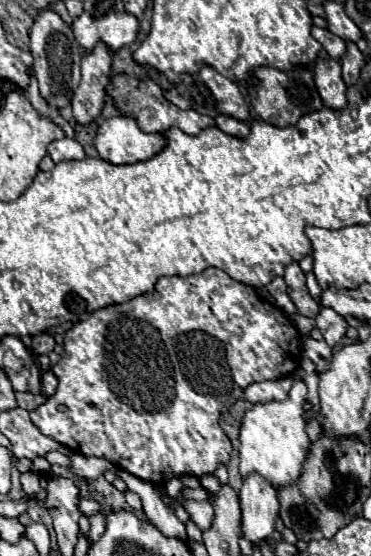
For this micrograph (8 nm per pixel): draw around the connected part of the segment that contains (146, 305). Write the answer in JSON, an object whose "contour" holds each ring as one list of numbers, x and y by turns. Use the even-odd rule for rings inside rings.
{"contour":[[208,267,198,275,188,275,188,277,176,275,176,277,162,277,162,279,168,279,170,283,156,283,154,293,140,295,128,303,102,307,102,309,90,313,88,319,76,323,72,329,68,329,64,333,62,359,52,367,52,371,58,377,58,391,52,397,48,397,48,401,44,405,40,405,36,411,30,413,32,423,44,435,56,439,60,445,68,447,70,451,82,453,86,457,108,459,110,463,114,463,116,467,122,467,124,471,132,473,134,477,138,477,142,481,158,483,158,485,166,483,172,477,182,477,182,475,202,477,212,474,220,463,228,463,232,445,230,445,230,439,222,433,222,427,218,423,220,413,224,411,220,395,230,395,230,389,234,389,234,387,244,389,254,381,268,381,268,379,280,379,286,375,292,375,300,367,300,359,302,359,302,337,300,337,298,329,294,327,294,323,290,321,290,317,286,317,286,313,282,309,278,309,272,303,268,303,266,299,258,297,254,287,232,279,228,273,224,273,222,269,216,269,216,267]]}

